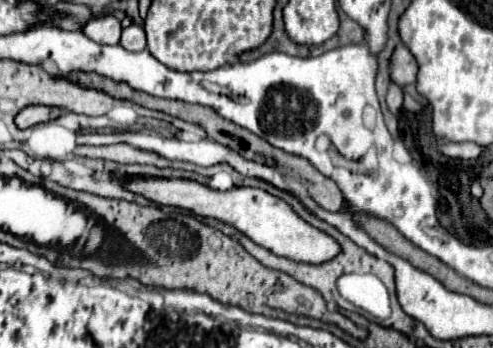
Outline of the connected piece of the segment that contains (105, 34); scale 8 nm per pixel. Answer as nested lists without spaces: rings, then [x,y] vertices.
[[[105,17],[105,19],[97,19],[87,23],[85,27],[85,35],[89,39],[95,39],[97,43],[115,45],[121,38],[122,26],[121,22],[115,17]]]

